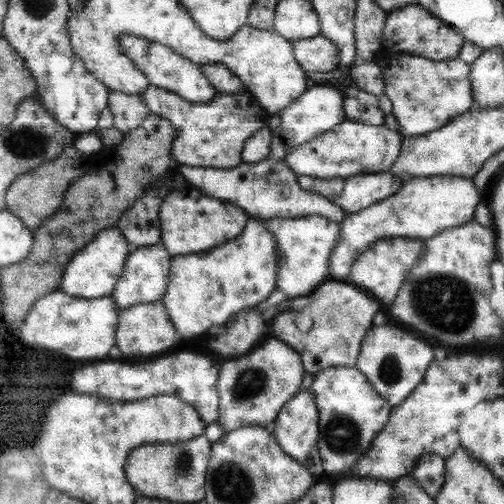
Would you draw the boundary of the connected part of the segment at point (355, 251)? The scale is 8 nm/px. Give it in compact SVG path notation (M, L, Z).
M434 175L410 178L402 182L399 191L384 200L375 202L355 213L348 213L340 223L338 241L330 253L330 276L332 280L345 282L350 268L371 244L389 237L427 239L446 228L460 226L474 218L474 212L483 193L471 179L460 175Z

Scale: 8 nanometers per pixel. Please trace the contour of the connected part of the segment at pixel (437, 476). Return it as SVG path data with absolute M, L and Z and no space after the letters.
M424 454L420 456L416 468L410 472L414 480L426 491L430 498L434 498L442 484L444 484L445 459L438 454Z

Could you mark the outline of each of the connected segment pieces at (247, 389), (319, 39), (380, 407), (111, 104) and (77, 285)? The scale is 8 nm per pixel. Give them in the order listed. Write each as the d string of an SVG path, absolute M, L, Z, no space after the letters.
M274 337L265 340L249 354L221 362L218 375L219 415L217 424L225 433L240 429L242 426L270 428L282 406L302 389L300 386L302 386L305 374L306 370L300 356L288 347L286 342Z
M322 35L298 39L292 43L296 62L304 72L330 72L338 68L338 48Z
M338 366L320 370L308 389L314 394L319 412L319 453L326 473L351 470L388 422L391 409L368 379L356 367Z
M109 91L108 108L114 116L113 127L122 134L140 126L150 113L141 95Z
M118 227L101 230L68 261L62 273L59 290L70 297L111 297L118 277L124 272L124 263L131 250L131 245Z

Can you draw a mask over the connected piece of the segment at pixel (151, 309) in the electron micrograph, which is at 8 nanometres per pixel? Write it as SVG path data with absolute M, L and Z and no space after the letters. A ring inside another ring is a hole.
M160 301L141 303L119 310L118 321L115 331L116 346L124 354L124 358L136 358L136 356L140 358L140 356L152 356L152 354L164 355L166 350L170 350L180 338Z

